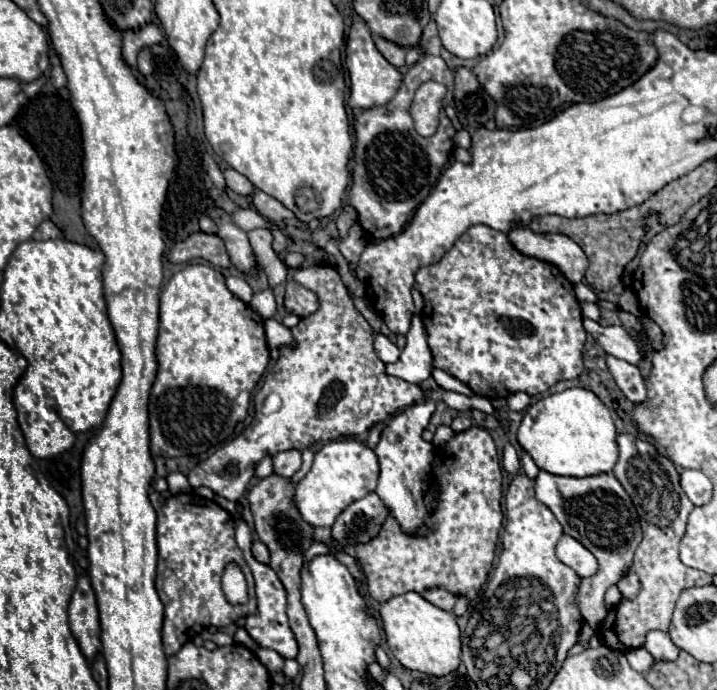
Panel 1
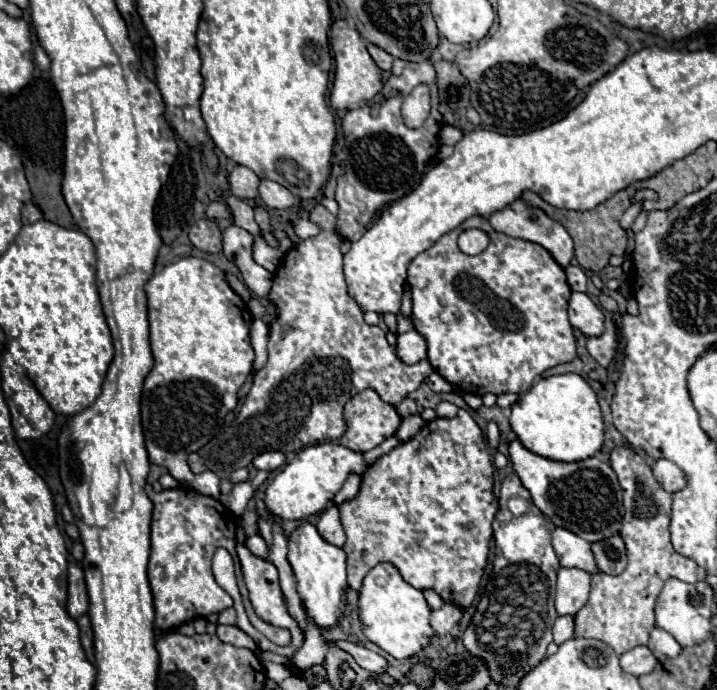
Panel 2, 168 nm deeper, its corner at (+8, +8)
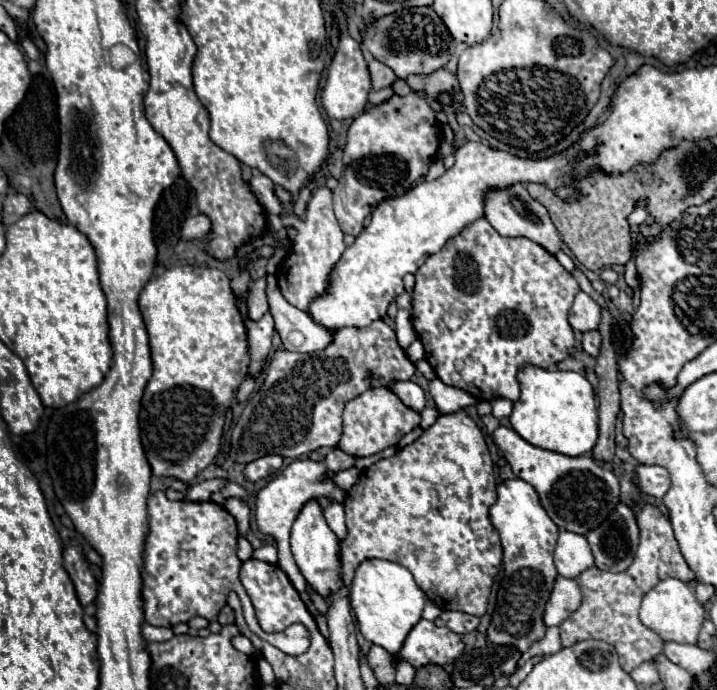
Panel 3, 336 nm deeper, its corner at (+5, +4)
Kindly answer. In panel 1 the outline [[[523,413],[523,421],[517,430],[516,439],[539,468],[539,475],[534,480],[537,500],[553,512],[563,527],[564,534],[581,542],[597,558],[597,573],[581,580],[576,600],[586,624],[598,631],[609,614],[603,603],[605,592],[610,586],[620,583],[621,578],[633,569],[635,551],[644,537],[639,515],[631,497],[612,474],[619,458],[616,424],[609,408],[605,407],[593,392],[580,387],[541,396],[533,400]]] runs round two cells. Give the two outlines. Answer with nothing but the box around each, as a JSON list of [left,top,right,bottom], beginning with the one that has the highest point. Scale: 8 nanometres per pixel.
[[516,387,619,478],[534,470,643,631]]

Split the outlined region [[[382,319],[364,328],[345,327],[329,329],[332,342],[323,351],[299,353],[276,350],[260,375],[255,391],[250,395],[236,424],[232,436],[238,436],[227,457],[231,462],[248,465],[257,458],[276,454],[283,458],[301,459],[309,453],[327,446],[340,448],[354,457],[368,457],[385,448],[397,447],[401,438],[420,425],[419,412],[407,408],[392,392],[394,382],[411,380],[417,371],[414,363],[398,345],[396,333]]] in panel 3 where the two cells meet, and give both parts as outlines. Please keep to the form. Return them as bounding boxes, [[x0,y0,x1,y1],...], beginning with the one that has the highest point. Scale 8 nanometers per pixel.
[[227,319,417,465],[337,387,420,457]]

